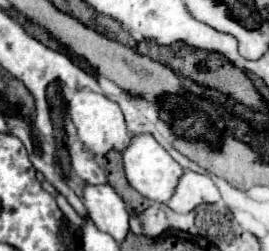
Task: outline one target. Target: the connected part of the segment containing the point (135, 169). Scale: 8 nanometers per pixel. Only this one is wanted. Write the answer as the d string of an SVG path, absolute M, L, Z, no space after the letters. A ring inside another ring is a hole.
M148 133L132 135L128 147L122 151L124 169L128 183L146 199L166 203L170 199L170 193L174 193L174 185L178 183L178 177L182 175L182 167L166 153L166 149Z

